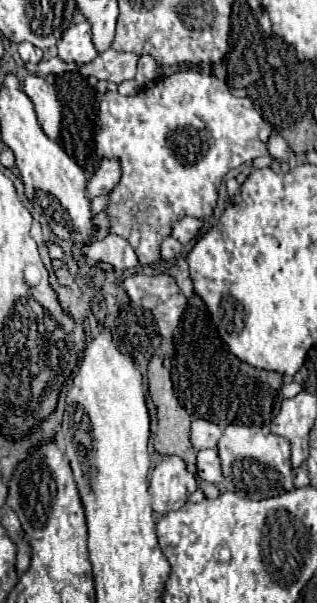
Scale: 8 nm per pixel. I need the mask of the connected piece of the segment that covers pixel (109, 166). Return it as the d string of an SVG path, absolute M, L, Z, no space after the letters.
M104 159L98 167L98 171L92 175L92 179L86 185L86 193L88 197L98 197L98 195L106 195L110 193L120 179L120 167L118 161L110 161Z

